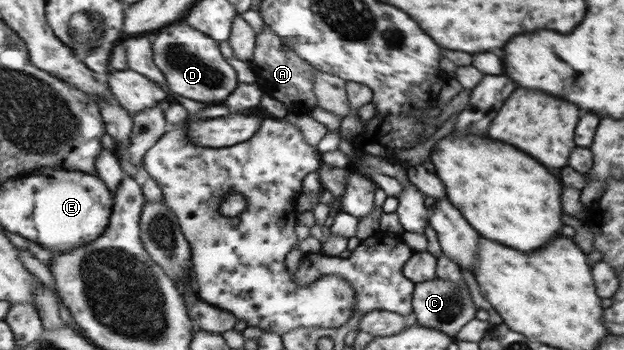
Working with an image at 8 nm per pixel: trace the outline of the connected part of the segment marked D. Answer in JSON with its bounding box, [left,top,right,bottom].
[153,25,240,102]

